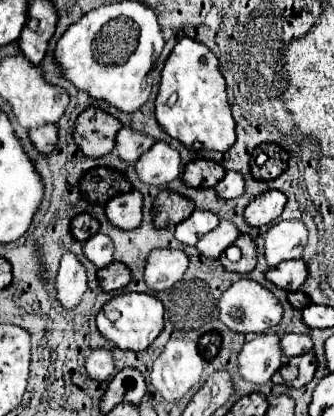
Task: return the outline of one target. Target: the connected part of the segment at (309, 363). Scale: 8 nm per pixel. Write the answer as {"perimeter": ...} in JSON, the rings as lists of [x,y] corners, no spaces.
{"perimeter":[[[310,351],[310,353],[304,353],[304,355],[298,355],[298,357],[290,357],[290,365],[296,365],[298,367],[298,377],[294,381],[290,381],[288,385],[292,387],[302,387],[306,383],[312,381],[316,369],[318,369],[318,363],[316,363],[316,353]]]}

